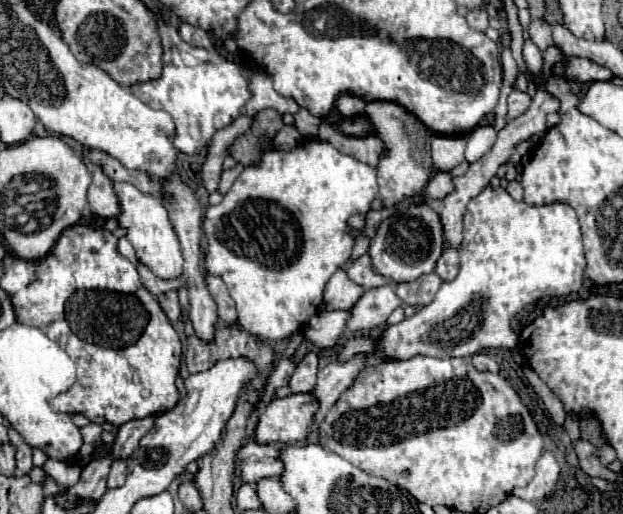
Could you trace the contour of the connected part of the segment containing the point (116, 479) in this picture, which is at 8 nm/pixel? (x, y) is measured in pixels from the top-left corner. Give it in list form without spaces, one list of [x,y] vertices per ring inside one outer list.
[[[123,459],[113,461],[111,473],[109,473],[109,477],[107,477],[107,487],[109,487],[109,489],[111,489],[111,487],[121,487],[121,485],[125,483],[125,479],[127,479],[127,463],[125,463]]]

